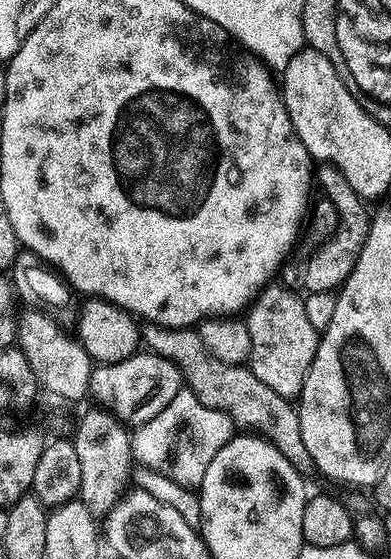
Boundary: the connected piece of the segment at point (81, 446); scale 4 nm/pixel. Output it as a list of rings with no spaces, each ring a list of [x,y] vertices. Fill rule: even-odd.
[[[93,409],[78,423],[72,434],[77,456],[80,457],[81,476],[86,479],[86,492],[81,499],[90,499],[88,509],[95,517],[104,517],[126,494],[130,479],[130,467],[134,463],[134,450],[130,447],[131,432],[121,419],[105,409]]]

